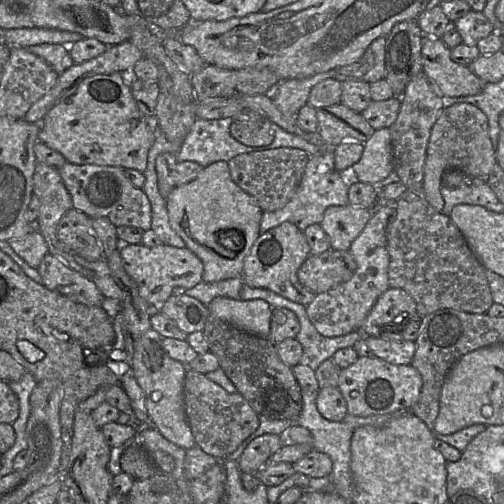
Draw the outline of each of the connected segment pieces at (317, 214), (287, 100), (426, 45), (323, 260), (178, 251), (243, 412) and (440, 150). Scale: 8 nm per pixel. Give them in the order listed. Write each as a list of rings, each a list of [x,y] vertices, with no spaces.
[[[322,154],[310,156],[301,183],[289,202],[280,210],[262,213],[259,233],[263,234],[283,222],[290,222],[301,231],[310,225],[320,224],[324,212],[329,207],[349,205],[348,188],[351,180],[353,179],[348,179],[344,173],[340,173],[335,167],[330,169],[326,160],[323,160]]]
[[[336,70],[315,74],[303,79],[284,80],[270,93],[281,113],[296,121],[299,110],[307,105],[311,89],[319,82],[335,78]]]
[[[425,36],[421,54],[423,73],[446,100],[476,95],[483,89],[485,83],[479,77],[451,59],[451,49],[441,38]]]
[[[330,249],[320,255],[310,255],[300,267],[298,279],[304,287],[319,294],[349,281],[356,267],[349,251]]]
[[[129,244],[129,245],[121,245],[119,247],[119,251],[120,251],[120,254],[121,254],[121,258],[122,258],[123,265],[124,265],[126,273],[136,283],[140,296],[151,307],[159,307],[171,295],[173,295],[173,294],[183,294],[183,293],[176,293],[177,291],[193,288],[193,287],[195,287],[196,285],[198,285],[199,283],[202,282],[202,275],[203,275],[203,268],[204,268],[203,263],[199,259],[199,257],[195,253],[193,253],[191,250],[189,250],[188,248],[177,248],[177,247],[173,247],[173,246],[169,246],[169,245],[165,245],[165,244],[162,244],[162,245],[159,245],[159,246],[156,246],[156,247],[146,247],[146,246],[142,245],[142,244]]]
[[[188,369],[184,382],[184,407],[196,446],[218,461],[228,460],[255,433],[260,417],[240,394],[230,394],[204,374]]]
[[[448,102],[431,129],[424,165],[424,196],[437,212],[442,212],[444,200],[440,188],[442,175],[447,170],[458,169],[472,178],[486,178],[493,172],[496,164],[487,116],[474,105]]]

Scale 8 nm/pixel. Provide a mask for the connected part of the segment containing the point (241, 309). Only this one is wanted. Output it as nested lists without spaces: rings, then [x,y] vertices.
[[[216,297],[207,305],[210,314],[247,333],[268,338],[272,309],[262,299],[237,300],[228,297]]]

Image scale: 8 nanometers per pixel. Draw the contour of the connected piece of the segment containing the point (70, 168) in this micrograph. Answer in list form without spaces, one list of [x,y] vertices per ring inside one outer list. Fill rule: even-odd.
[[[65,163],[58,168],[62,181],[71,195],[73,209],[89,218],[107,218],[116,227],[128,226],[151,230],[152,209],[147,195],[123,174],[123,169],[112,166],[75,165]]]

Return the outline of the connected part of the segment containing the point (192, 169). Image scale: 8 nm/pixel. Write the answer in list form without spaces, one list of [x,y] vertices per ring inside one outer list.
[[[163,153],[156,158],[159,192],[165,199],[177,186],[194,180],[203,167],[191,161],[177,162],[176,154]]]

